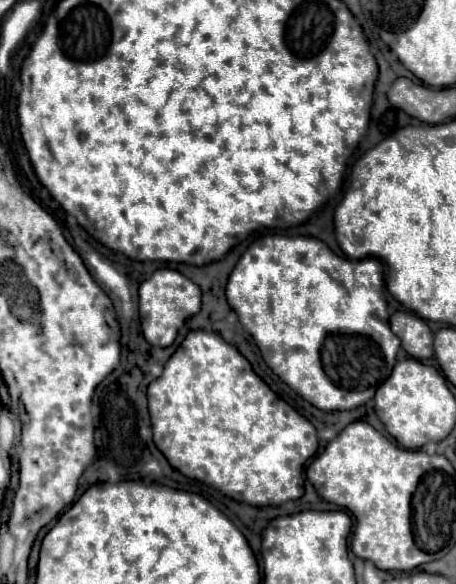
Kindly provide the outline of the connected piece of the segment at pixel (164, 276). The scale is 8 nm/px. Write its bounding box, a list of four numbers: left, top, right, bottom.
[138,269,200,347]

